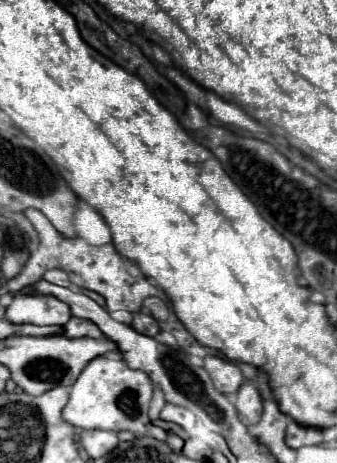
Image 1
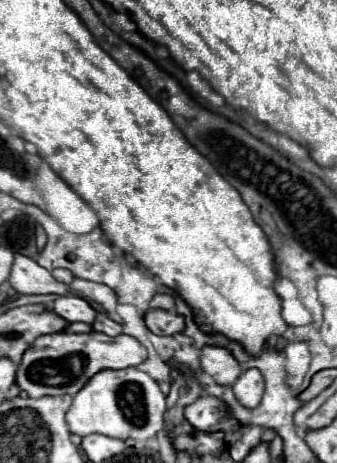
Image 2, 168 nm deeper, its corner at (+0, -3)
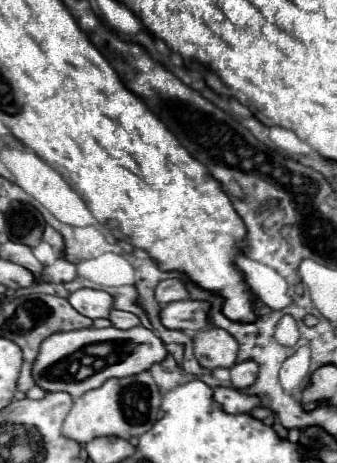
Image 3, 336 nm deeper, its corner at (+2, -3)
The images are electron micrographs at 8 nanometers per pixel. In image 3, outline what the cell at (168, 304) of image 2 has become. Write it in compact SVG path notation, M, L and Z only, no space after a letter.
M176 278L172 280L162 280L156 288L156 302L160 306L164 304L170 304L170 302L176 302L176 300L186 300L188 298L188 292L184 288L184 284Z

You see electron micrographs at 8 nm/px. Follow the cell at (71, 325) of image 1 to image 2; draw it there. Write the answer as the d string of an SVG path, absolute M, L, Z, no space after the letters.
M100 312L94 320L94 330L104 332L108 336L118 336L118 334L122 334L122 324L114 322L106 312Z

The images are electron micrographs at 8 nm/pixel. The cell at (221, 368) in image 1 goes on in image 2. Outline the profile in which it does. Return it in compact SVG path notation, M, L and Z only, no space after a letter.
M218 346L202 348L200 366L206 374L214 378L216 384L224 384L224 386L230 386L242 374L236 358L226 348L218 348Z

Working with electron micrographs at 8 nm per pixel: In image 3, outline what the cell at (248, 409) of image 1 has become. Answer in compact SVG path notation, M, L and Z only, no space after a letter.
M252 360L240 362L234 368L230 368L230 380L238 390L250 388L256 382L256 378L258 378L258 364Z

